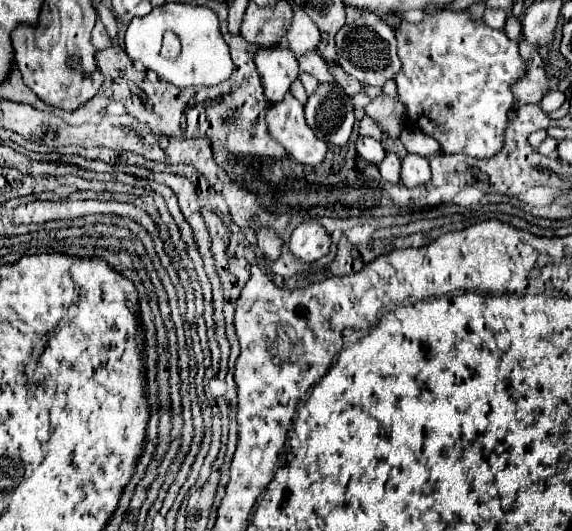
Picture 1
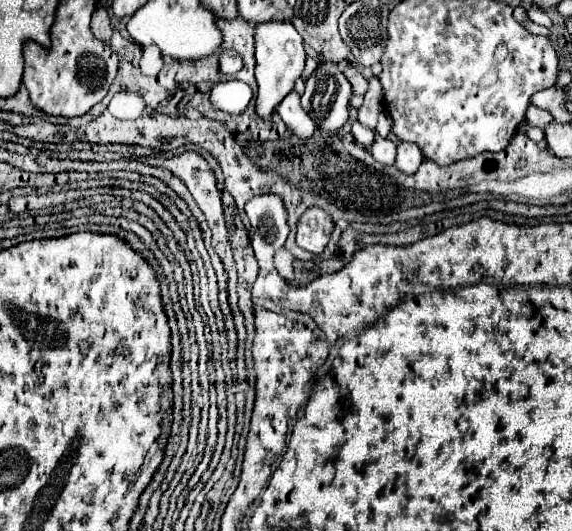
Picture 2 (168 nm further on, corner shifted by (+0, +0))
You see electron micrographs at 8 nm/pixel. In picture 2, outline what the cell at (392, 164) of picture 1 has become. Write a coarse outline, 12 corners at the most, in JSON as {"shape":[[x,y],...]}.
{"shape":[[377,135],[369,151],[379,163],[395,163],[397,145]]}

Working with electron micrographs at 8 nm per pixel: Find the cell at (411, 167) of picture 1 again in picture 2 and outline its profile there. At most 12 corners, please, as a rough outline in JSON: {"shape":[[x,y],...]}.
{"shape":[[399,141],[397,165],[407,175],[423,163],[417,145]]}

